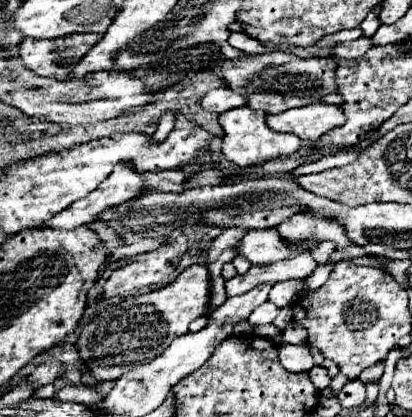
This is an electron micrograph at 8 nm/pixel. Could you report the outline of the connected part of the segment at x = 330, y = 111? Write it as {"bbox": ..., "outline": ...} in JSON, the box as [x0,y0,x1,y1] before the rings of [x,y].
{"bbox":[266,103,346,141],"outline":[[[314,103],[306,107],[288,109],[278,115],[268,115],[266,125],[272,131],[298,135],[302,141],[316,141],[326,131],[340,127],[346,121],[344,113],[336,105]]]}

